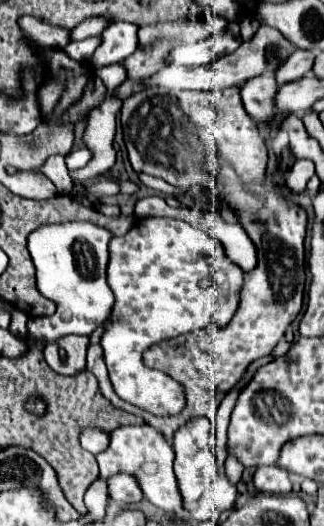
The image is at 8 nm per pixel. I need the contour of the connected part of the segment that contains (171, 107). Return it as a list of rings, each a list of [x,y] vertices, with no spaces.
[[[230,86],[224,90],[182,90],[182,92],[170,92],[164,88],[156,90],[142,90],[134,96],[126,98],[122,102],[120,110],[120,122],[124,130],[124,142],[128,148],[128,158],[132,168],[140,174],[150,174],[156,178],[166,180],[172,186],[178,188],[192,188],[194,184],[214,192],[224,204],[230,204],[230,208],[238,208],[238,224],[246,230],[248,238],[256,246],[258,264],[254,270],[244,272],[244,284],[240,288],[238,296],[238,308],[232,316],[232,320],[226,324],[226,328],[214,328],[214,344],[200,352],[178,352],[172,350],[172,340],[154,344],[144,354],[144,364],[148,368],[166,372],[170,378],[180,380],[186,396],[186,406],[178,416],[160,418],[154,416],[134,404],[126,404],[112,388],[108,380],[108,370],[104,364],[104,354],[100,344],[90,344],[88,348],[88,364],[86,368],[98,378],[100,392],[116,406],[126,412],[132,412],[136,416],[142,416],[150,426],[158,428],[168,440],[172,440],[176,428],[192,420],[194,416],[210,412],[218,402],[228,394],[228,390],[244,376],[248,366],[272,352],[272,348],[278,344],[278,340],[284,336],[286,328],[296,320],[296,316],[302,310],[304,302],[304,284],[306,284],[306,262],[304,262],[304,238],[306,238],[306,226],[308,218],[306,212],[296,206],[294,202],[286,200],[282,194],[276,192],[276,186],[266,184],[266,164],[268,164],[268,150],[264,146],[264,140],[260,138],[260,130],[256,122],[246,114],[242,100],[240,100],[240,86]]]

